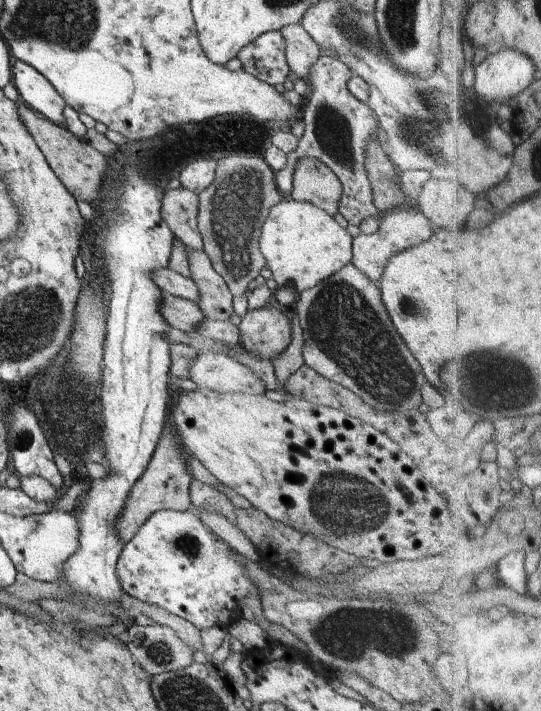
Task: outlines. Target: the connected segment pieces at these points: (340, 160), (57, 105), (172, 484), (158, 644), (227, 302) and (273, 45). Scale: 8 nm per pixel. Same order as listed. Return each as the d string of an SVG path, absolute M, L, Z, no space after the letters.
M324 54L316 60L307 78L312 90L299 115L304 122L304 133L299 138L296 150L286 153L286 166L282 170L274 171L274 178L280 194L283 194L284 198L290 198L292 176L298 160L305 157L320 160L334 172L342 184L340 214L346 218L348 224L360 226L366 218L380 218L381 213L373 202L373 191L364 164L364 152L366 146L372 142L372 136L376 136L384 145L385 134L376 116L372 116L368 105L348 90L348 81L353 75L354 72L340 59Z
M16 59L12 64L12 78L20 99L26 105L44 114L48 120L64 125L66 120L62 116L62 110L67 104L36 68Z
M170 422L166 423L160 442L153 452L152 458L144 471L144 474L134 483L126 504L116 520L116 530L120 534L120 540L124 547L132 538L145 520L156 511L170 509L173 511L188 511L191 507L190 483L193 479L189 468L187 467L184 455L184 449L176 436Z
M154 623L152 626L130 626L127 633L123 635L124 642L127 644L135 662L138 662L144 671L151 676L157 674L164 674L165 672L172 672L175 670L182 670L186 666L193 663L193 650L184 644L173 628L162 626L161 624Z
M186 244L184 250L188 254L188 266L190 274L198 292L200 292L200 300L197 301L200 310L204 313L206 318L210 320L228 320L232 316L232 297L233 294L230 292L228 285L225 283L223 278L214 270L211 260L203 250L193 250L188 248Z
M279 30L262 34L236 54L243 70L270 86L284 84L290 69L285 57L286 42Z

